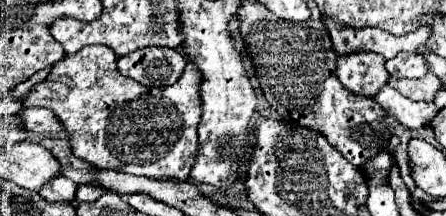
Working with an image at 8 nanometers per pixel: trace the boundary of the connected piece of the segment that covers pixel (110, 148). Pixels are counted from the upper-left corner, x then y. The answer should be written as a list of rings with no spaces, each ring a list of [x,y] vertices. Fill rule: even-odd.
[[[104,45],[82,47],[76,55],[64,57],[56,63],[50,75],[36,83],[32,91],[22,99],[24,107],[46,107],[58,115],[64,131],[70,137],[72,151],[80,159],[100,169],[124,171],[130,175],[144,175],[152,179],[188,179],[190,167],[196,159],[198,135],[196,127],[200,121],[200,95],[198,95],[200,73],[194,65],[186,65],[182,77],[170,87],[144,87],[134,79],[120,75],[116,69],[116,53]]]

